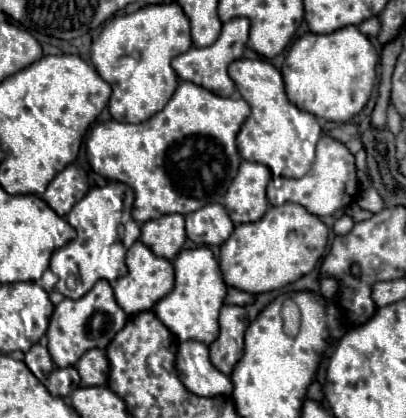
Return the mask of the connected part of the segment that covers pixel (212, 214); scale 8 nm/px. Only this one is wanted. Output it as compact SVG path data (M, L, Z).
M210 204L186 216L186 234L198 246L224 244L234 230L222 204Z

